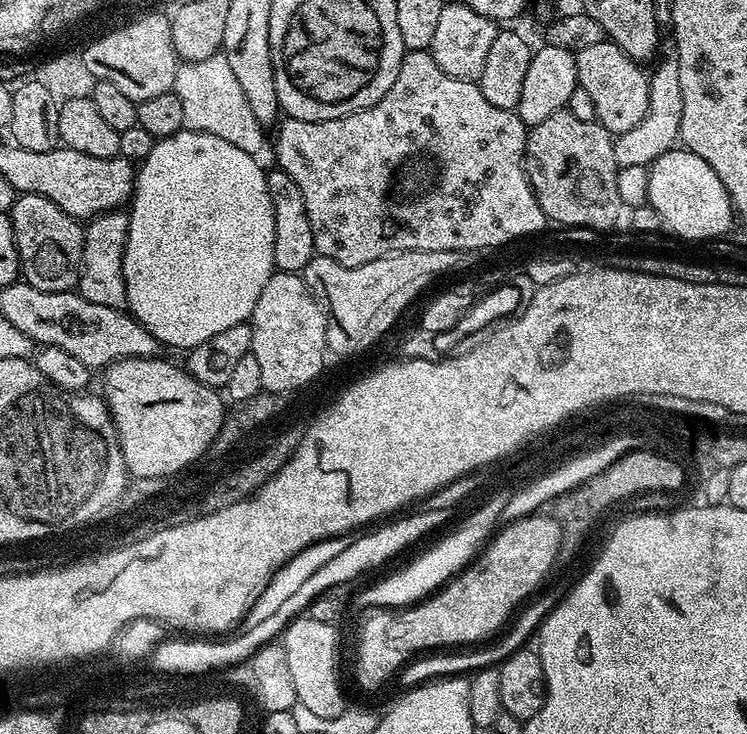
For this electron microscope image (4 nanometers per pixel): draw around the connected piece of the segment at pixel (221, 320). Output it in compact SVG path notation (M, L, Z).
M181 130L173 136L157 139L154 150L139 165L136 173L136 187L130 201L128 212L128 233L126 234L126 250L122 258L122 274L126 286L127 311L141 326L161 345L172 348L191 350L202 342L214 338L214 334L222 334L222 330L230 330L230 326L238 326L251 321L252 311L258 297L270 282L276 271L274 262L274 210L268 193L268 178L265 169L260 169L259 159L255 155L238 150L236 146L223 141L212 134Z

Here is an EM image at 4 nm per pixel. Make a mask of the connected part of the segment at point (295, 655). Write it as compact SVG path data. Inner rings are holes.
M310 615L296 617L282 633L282 643L286 650L286 659L290 665L290 674L294 681L294 694L296 703L307 706L318 718L338 718L346 707L344 701L344 692L340 689L340 660L336 655L339 654L340 636L336 633L338 630L336 624L327 624L326 622L316 622Z

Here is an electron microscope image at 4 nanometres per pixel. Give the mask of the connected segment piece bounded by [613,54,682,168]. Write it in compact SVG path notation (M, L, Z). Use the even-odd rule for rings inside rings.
M675 55L664 57L653 70L648 81L648 104L642 122L626 132L619 133L613 144L617 167L650 166L662 154L671 151L679 139L682 120L682 88Z

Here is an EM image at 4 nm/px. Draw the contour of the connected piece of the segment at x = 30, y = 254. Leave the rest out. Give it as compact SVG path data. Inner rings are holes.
M25 192L15 198L17 200L12 204L10 219L23 283L47 292L73 291L80 282L80 263L84 249L81 221L66 214L66 210L54 206L50 198L42 198L33 192Z

